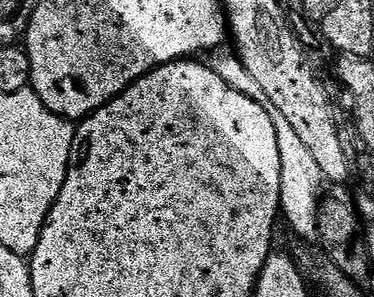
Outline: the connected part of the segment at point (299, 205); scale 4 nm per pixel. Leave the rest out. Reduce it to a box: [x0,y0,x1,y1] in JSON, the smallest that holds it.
[211,53,326,239]

